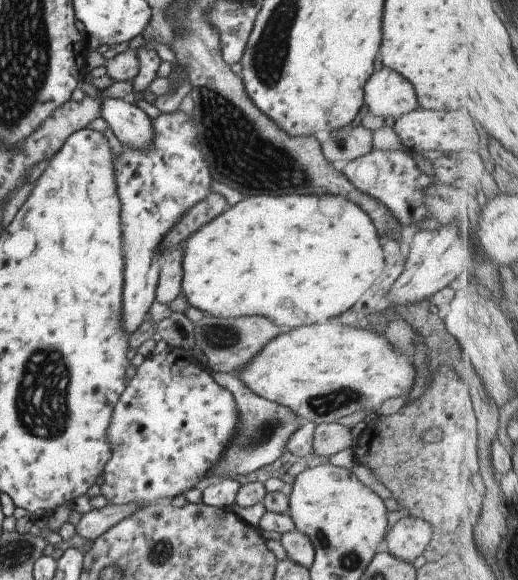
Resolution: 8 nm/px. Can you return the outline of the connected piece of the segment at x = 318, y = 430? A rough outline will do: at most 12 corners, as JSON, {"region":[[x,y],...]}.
{"region":[[316,426],[312,454],[332,456],[352,445],[351,429]]}

